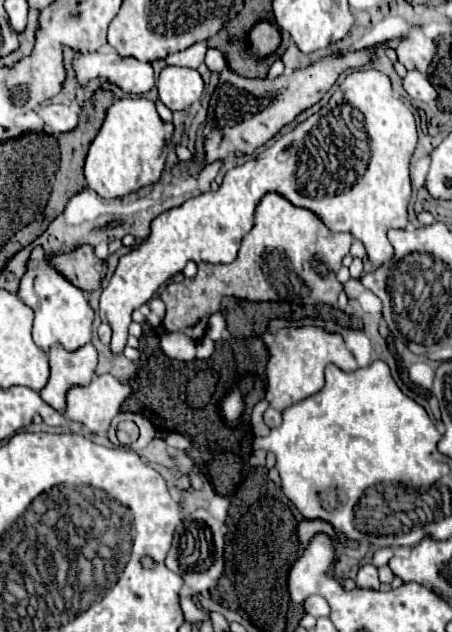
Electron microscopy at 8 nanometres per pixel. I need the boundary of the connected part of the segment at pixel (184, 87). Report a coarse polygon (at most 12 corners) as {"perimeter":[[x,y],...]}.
{"perimeter":[[164,67],[156,87],[170,111],[202,97],[196,69]]}

